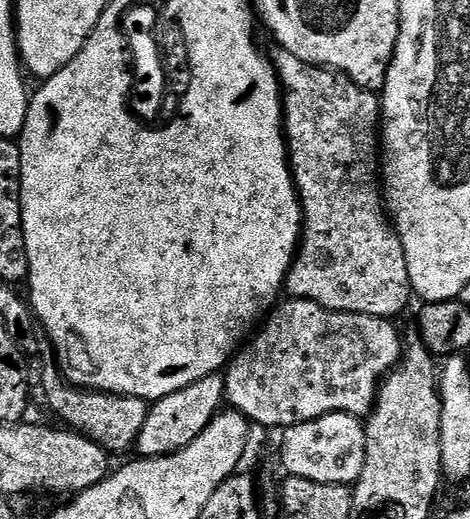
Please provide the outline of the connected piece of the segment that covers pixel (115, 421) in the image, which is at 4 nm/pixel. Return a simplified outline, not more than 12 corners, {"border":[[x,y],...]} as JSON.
{"border":[[40,374],[63,425],[108,451],[136,445],[149,403]]}

